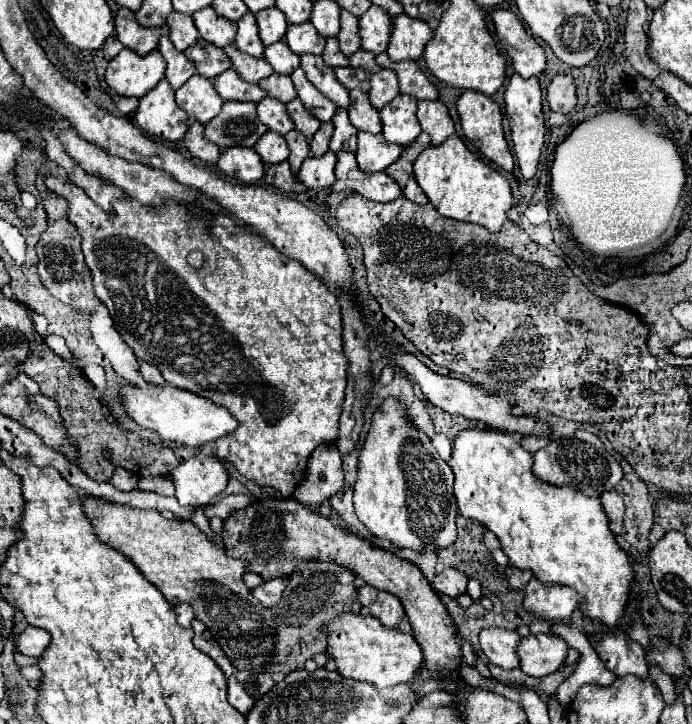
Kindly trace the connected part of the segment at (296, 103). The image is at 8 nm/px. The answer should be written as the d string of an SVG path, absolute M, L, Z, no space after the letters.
M293 99L291 103L287 103L287 111L295 123L295 129L301 131L307 139L311 139L311 135L315 135L315 131L319 129L321 123L311 113L307 113L307 109L303 107L303 103L299 99Z

